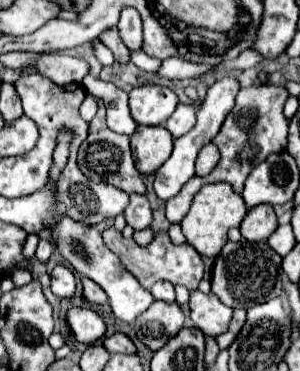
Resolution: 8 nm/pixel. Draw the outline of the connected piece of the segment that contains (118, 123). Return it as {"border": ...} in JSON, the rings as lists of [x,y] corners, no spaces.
{"border":[[[85,76],[81,84],[89,94],[105,98],[107,126],[111,130],[115,130],[117,134],[127,134],[127,136],[131,136],[137,130],[137,122],[129,114],[127,94],[121,88],[117,88],[111,82],[103,82],[99,78],[93,78],[93,76]]]}

